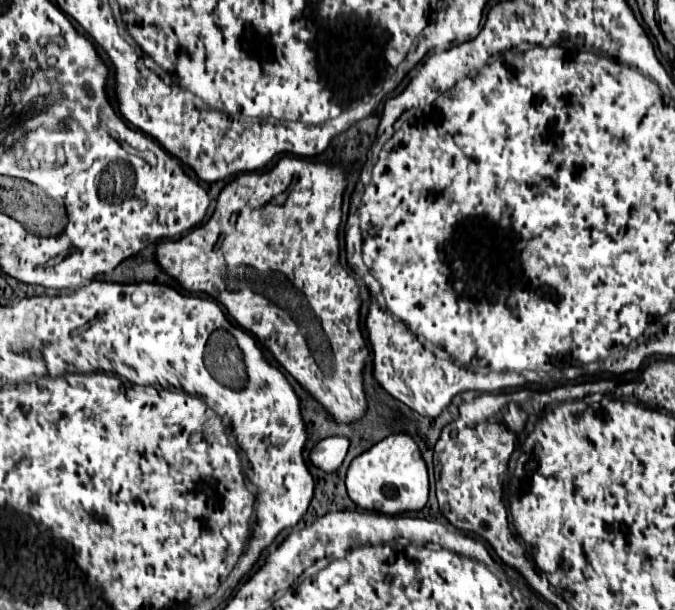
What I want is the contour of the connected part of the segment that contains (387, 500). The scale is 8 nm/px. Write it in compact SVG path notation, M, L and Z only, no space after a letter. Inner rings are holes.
M392 434L380 444L374 444L352 460L346 474L348 496L364 510L382 514L402 514L422 510L428 502L428 470L418 450L418 444L408 434Z

